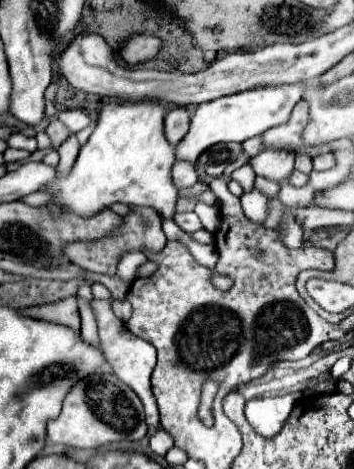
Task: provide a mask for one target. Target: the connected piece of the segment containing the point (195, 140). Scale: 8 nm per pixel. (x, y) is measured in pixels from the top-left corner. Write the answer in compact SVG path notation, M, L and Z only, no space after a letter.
M306 83L294 85L264 85L258 89L246 89L242 93L226 95L222 99L214 99L210 103L202 103L196 107L188 135L176 145L176 159L196 161L198 155L214 143L242 143L250 137L262 135L270 127L282 125L290 119L294 105L302 99L306 91Z

